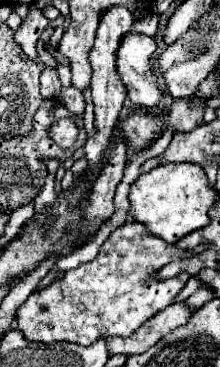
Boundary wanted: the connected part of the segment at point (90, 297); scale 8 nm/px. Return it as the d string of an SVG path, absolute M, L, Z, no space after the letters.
M135 221L121 225L111 233L111 237L103 243L99 255L91 261L85 263L77 269L71 269L65 273L63 279L53 281L49 287L43 291L31 293L31 297L17 309L17 321L19 321L19 331L31 339L31 341L41 341L41 343L51 343L51 341L71 341L79 345L91 345L99 337L107 335L121 335L127 337L129 333L135 333L147 319L151 319L155 313L171 305L173 297L185 287L189 281L189 273L179 273L173 279L157 279L157 269L167 265L173 259L185 259L195 253L199 253L203 247L197 249L181 249L177 245L169 245L157 237L151 237L145 229L145 225L139 225Z

